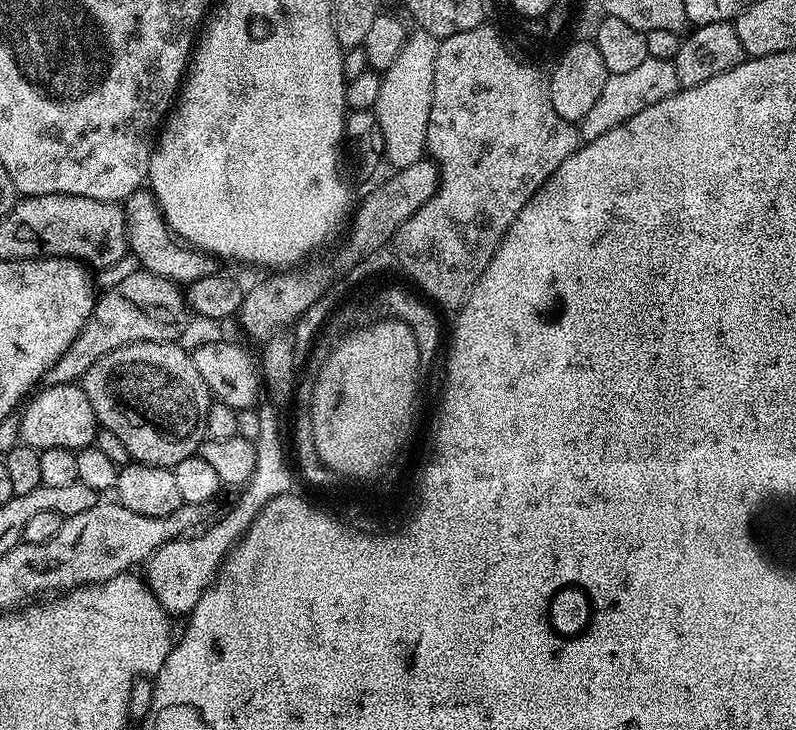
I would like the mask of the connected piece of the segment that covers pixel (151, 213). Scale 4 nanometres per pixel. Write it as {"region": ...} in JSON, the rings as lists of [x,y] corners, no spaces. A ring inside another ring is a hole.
{"region":[[[141,190],[130,194],[128,199],[123,201],[122,207],[126,218],[128,251],[138,258],[143,271],[158,274],[158,278],[173,280],[181,286],[190,285],[198,278],[206,278],[217,271],[217,261],[213,257],[185,246],[172,235],[151,191]]]}

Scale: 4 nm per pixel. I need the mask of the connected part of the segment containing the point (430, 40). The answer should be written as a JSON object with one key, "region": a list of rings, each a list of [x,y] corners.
{"region":[[[423,30],[409,31],[402,54],[394,58],[394,66],[383,69],[374,109],[378,124],[382,126],[384,156],[399,170],[414,166],[425,159],[430,126],[430,106],[434,98],[434,58],[438,58],[440,40]]]}

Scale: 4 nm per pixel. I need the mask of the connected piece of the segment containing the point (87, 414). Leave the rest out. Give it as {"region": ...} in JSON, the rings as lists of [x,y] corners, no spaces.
{"region":[[[79,383],[49,384],[41,387],[23,405],[18,416],[19,439],[37,450],[91,448],[97,443],[96,432],[98,433],[98,421],[94,414],[94,406],[90,406],[90,398],[86,398],[83,387]]]}

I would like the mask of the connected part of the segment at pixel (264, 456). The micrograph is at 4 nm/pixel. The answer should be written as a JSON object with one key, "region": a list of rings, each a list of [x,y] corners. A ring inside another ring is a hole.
{"region":[[[268,408],[263,409],[264,428],[258,426],[258,438],[254,441],[254,474],[247,484],[243,485],[241,492],[244,493],[233,502],[232,509],[225,516],[218,517],[205,532],[185,534],[166,542],[146,561],[146,583],[158,598],[160,605],[170,614],[191,613],[204,592],[213,586],[226,557],[236,548],[237,541],[247,532],[256,515],[274,498],[287,496],[293,491],[292,472],[288,469],[288,460],[284,457],[284,444],[280,441],[282,424],[272,424],[272,412],[268,412]]]}

